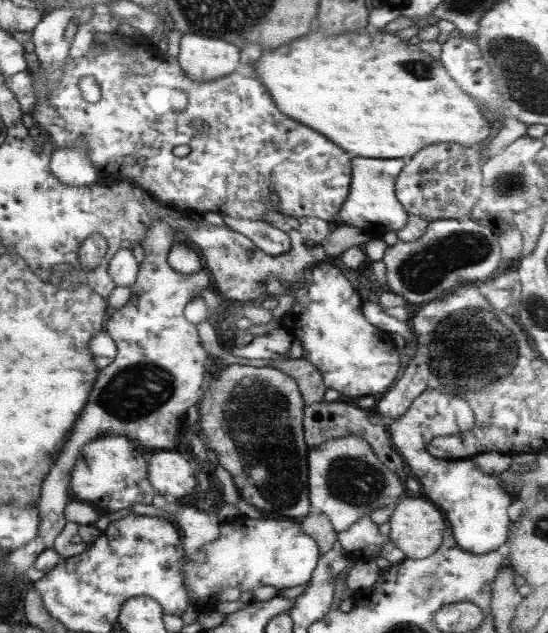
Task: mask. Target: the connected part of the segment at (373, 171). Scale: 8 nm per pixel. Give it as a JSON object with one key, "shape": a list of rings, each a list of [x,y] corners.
{"shape":[[[351,156],[349,191],[334,218],[341,220],[343,225],[361,228],[376,239],[387,231],[399,231],[405,225],[408,213],[395,197],[394,183],[403,165],[407,163],[409,157],[385,159]]]}

